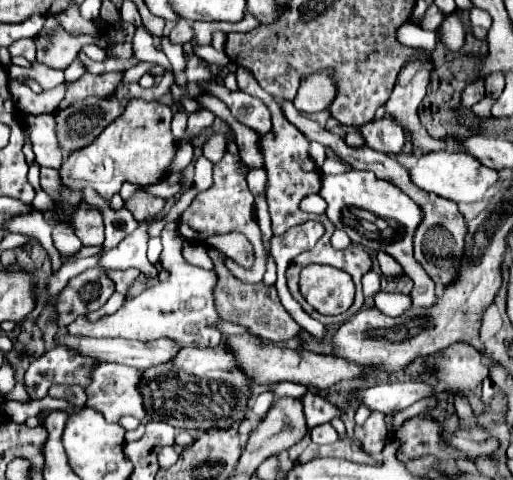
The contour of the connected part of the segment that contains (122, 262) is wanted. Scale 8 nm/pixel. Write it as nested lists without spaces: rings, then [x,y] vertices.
[[[143,222],[133,234],[129,234],[119,246],[105,252],[97,266],[103,270],[129,270],[137,268],[145,276],[155,276],[157,268],[147,260],[147,222]]]

